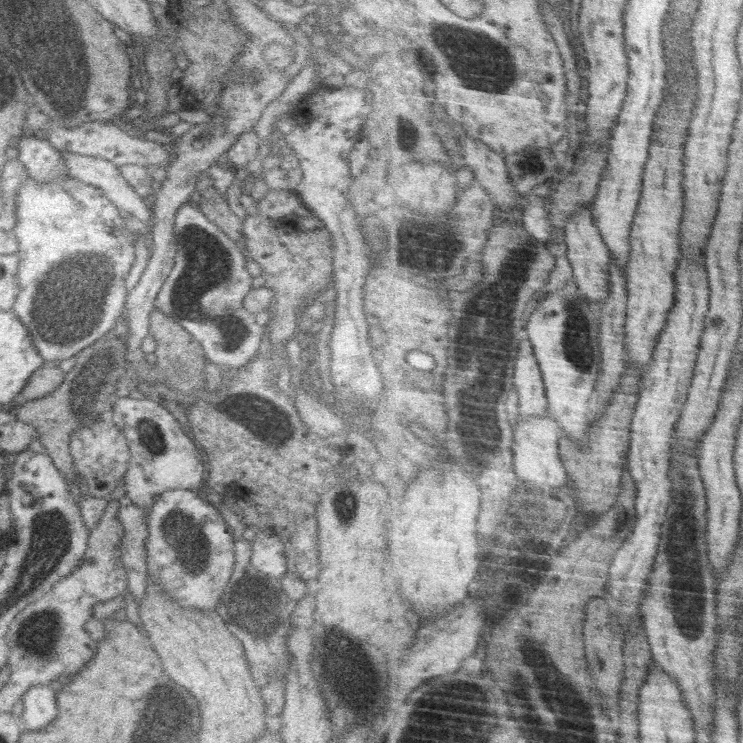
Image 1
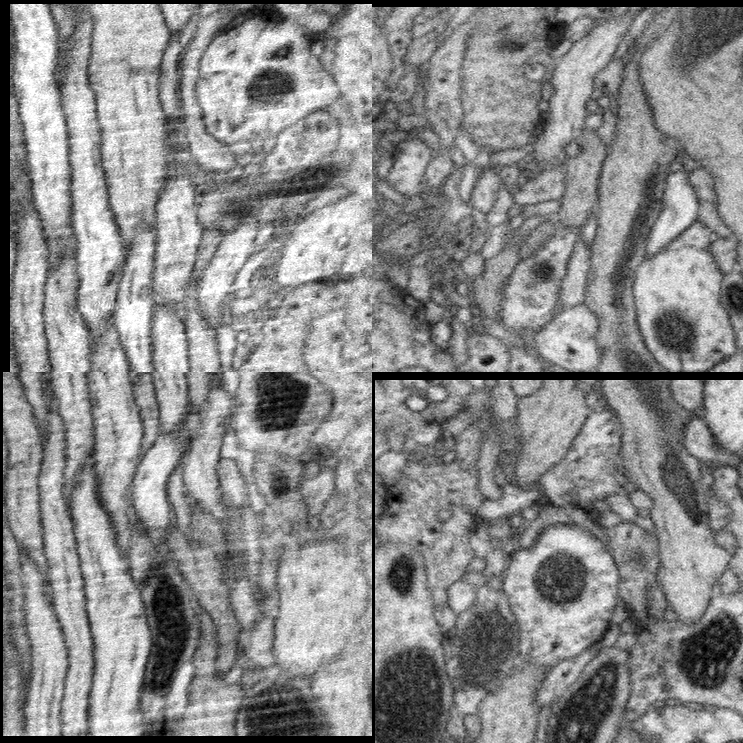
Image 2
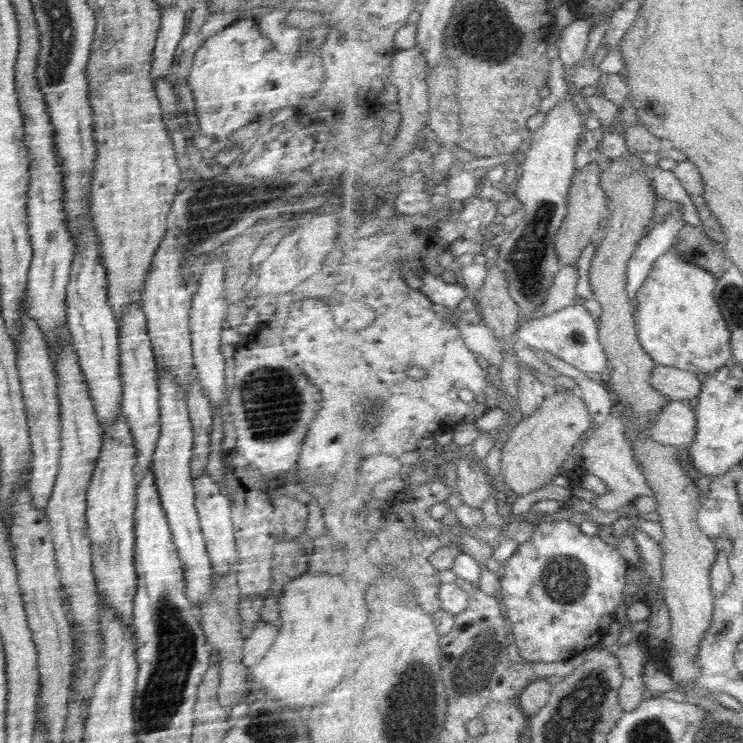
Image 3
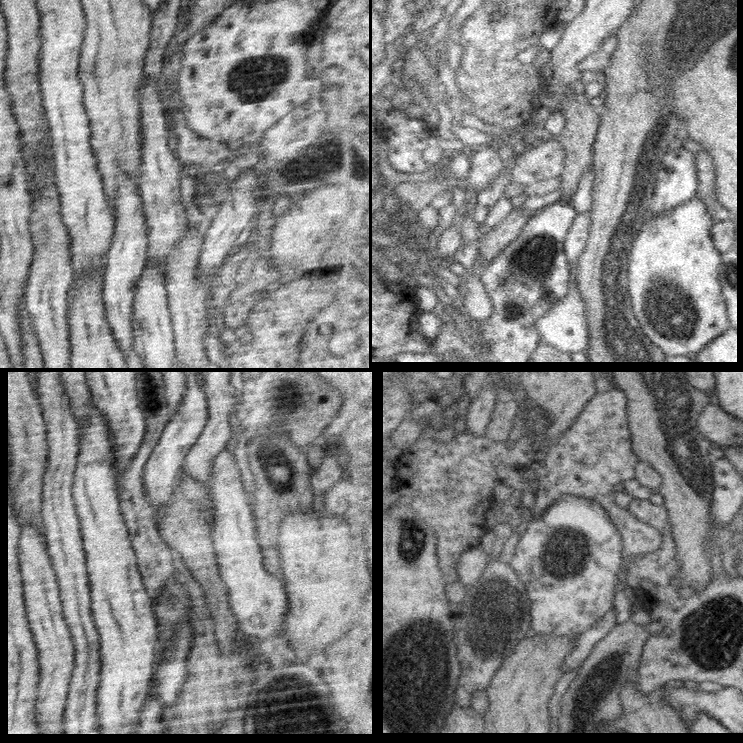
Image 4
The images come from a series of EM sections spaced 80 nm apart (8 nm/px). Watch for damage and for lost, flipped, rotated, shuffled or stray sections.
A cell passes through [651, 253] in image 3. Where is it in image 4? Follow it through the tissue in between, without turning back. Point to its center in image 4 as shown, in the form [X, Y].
[675, 181]

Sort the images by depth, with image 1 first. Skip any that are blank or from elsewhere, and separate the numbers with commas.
1, 4, 2, 3

